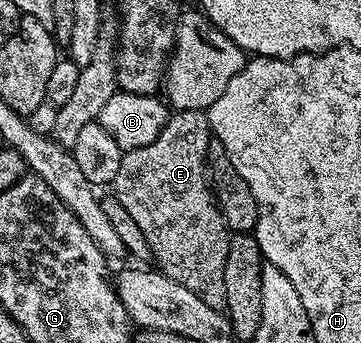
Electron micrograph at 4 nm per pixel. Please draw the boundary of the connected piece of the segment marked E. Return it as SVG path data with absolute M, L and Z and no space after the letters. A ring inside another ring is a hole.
M199 109L176 110L163 127L163 131L159 131L155 143L147 143L147 147L135 147L122 152L119 175L115 175L111 193L146 235L156 268L175 279L175 283L183 283L187 291L195 291L195 295L199 295L199 299L203 299L207 307L224 310L227 290L223 284L223 267L227 267L227 247L231 233L207 176L210 140L208 112Z

